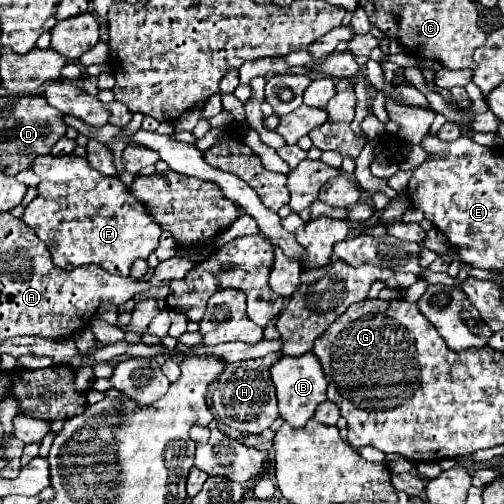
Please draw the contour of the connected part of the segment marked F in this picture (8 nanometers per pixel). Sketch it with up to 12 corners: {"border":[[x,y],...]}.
{"border":[[38,156],[24,222],[54,266],[130,274],[162,230],[118,178]]}

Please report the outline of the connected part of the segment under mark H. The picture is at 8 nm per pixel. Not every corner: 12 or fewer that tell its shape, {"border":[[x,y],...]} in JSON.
{"border":[[278,352],[234,362],[214,384],[226,426],[260,434],[278,418]]}

